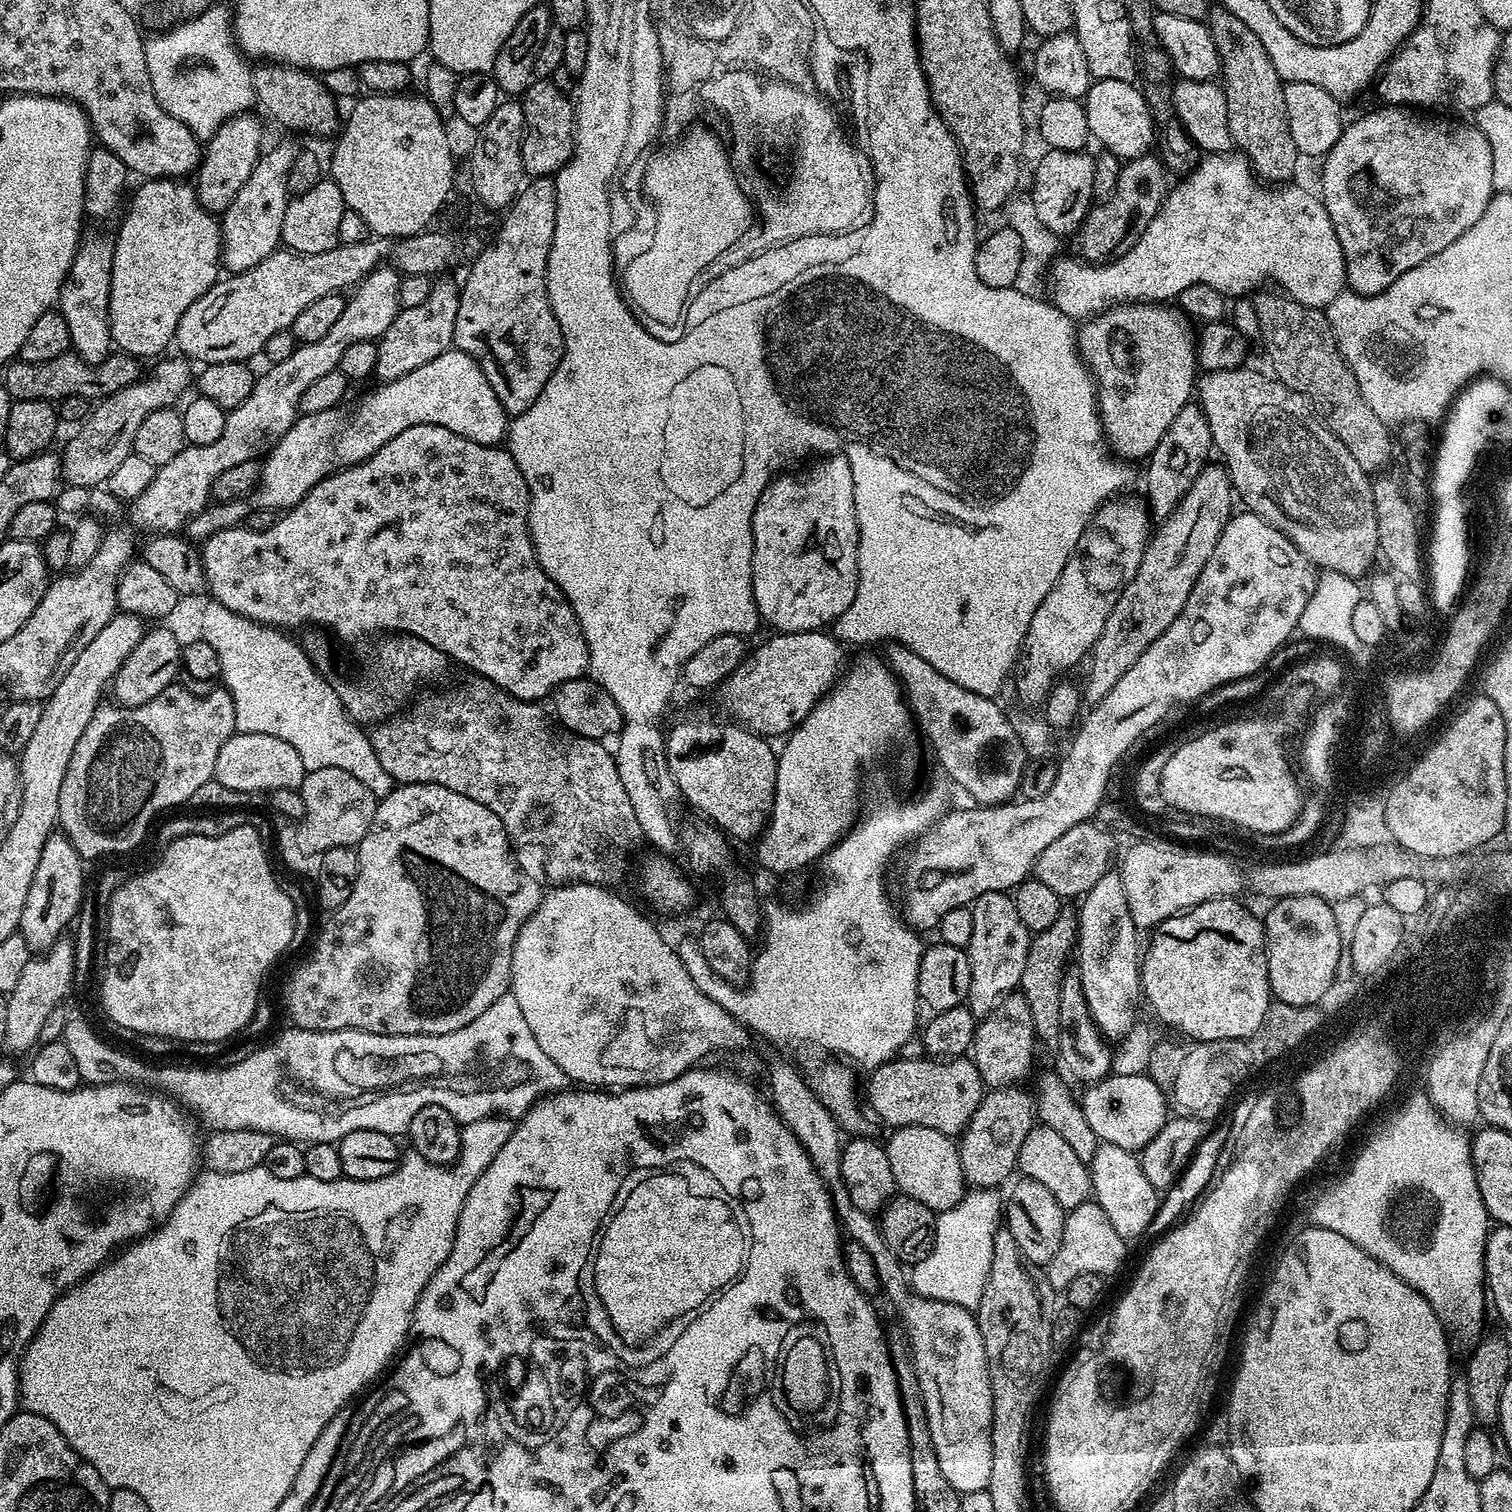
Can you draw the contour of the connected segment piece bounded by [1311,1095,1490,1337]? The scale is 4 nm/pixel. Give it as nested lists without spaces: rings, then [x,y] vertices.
[[[1420,1096],[1402,1105],[1365,1142],[1364,1149],[1353,1158],[1348,1173],[1329,1192],[1321,1194],[1320,1201],[1312,1208],[1311,1223],[1317,1228],[1334,1230],[1334,1234],[1342,1234],[1342,1238],[1350,1238],[1354,1246],[1418,1289],[1453,1333],[1479,1337],[1484,1324],[1484,1304],[1486,1308],[1484,1251],[1490,1217],[1474,1174],[1472,1141],[1469,1133],[1464,1133],[1467,1131],[1457,1130],[1436,1111],[1431,1100]]]

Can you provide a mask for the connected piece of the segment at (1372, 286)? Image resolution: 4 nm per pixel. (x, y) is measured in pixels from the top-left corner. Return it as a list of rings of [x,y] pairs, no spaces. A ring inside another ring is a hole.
[[[1380,106],[1377,112],[1366,113],[1365,116],[1358,117],[1353,124],[1351,121],[1338,138],[1336,145],[1328,151],[1327,156],[1323,157],[1324,173],[1320,176],[1318,192],[1323,199],[1324,208],[1330,214],[1330,222],[1338,234],[1338,242],[1344,251],[1344,274],[1347,287],[1351,291],[1357,292],[1359,296],[1373,296],[1386,291],[1395,280],[1402,278],[1402,274],[1406,274],[1406,270],[1414,270],[1414,266],[1446,250],[1446,246],[1450,246],[1462,234],[1466,234],[1466,230],[1470,230],[1474,222],[1478,222],[1478,218],[1482,216],[1494,195],[1492,186],[1494,170],[1490,142],[1486,142],[1479,128],[1471,123],[1468,124],[1459,124],[1456,120],[1435,120],[1432,114],[1421,114],[1408,106]]]

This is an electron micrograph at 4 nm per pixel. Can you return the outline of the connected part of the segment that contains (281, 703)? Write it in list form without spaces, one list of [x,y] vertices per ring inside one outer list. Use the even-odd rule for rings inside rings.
[[[215,600],[208,602],[204,626],[204,640],[218,654],[221,679],[235,703],[237,731],[274,734],[274,738],[290,742],[307,771],[334,766],[354,774],[377,798],[392,792],[394,781],[378,762],[371,735],[348,717],[339,694],[316,673],[317,665],[299,643],[283,636],[288,635],[283,631],[238,615]]]

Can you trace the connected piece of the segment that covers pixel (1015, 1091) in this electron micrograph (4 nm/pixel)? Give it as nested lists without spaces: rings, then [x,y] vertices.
[[[1009,1086],[985,1091],[978,1110],[964,1127],[958,1147],[965,1181],[972,1188],[996,1188],[1012,1171],[1017,1171],[1022,1142],[1026,1142],[1026,1134],[1034,1126],[1034,1096],[1022,1089]]]

